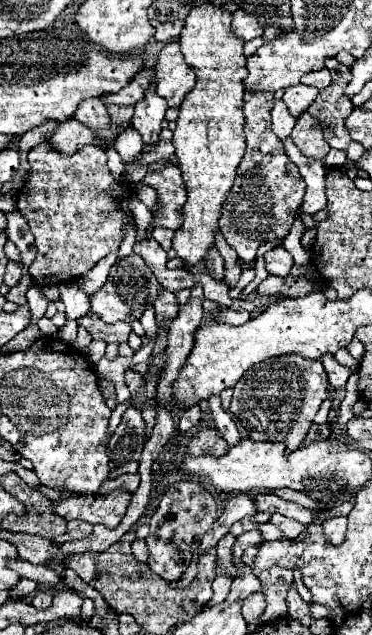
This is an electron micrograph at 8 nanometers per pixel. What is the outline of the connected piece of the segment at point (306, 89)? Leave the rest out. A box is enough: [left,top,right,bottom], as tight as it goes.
[284,84,318,118]

